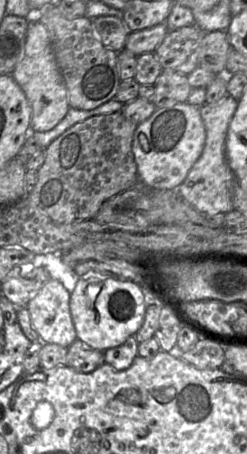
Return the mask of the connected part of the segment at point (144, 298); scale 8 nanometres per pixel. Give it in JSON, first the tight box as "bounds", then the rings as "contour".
{"bounds":[70,277,152,352],"contour":[[[80,277],[70,294],[70,313],[77,339],[89,347],[104,352],[123,344],[129,337],[135,336],[143,324],[149,298],[152,294],[147,286],[114,277]]]}

